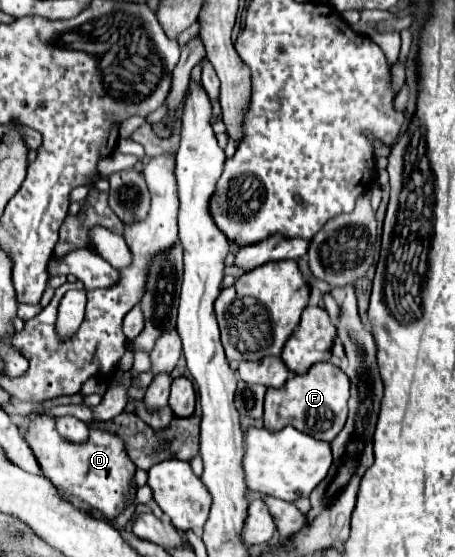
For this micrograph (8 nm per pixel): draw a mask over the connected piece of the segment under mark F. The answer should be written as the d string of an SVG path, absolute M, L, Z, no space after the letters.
M328 361L314 363L306 373L292 375L284 387L268 387L264 401L264 425L268 431L278 431L284 425L292 425L314 439L330 443L346 423L348 397L350 379L346 377L346 373Z

